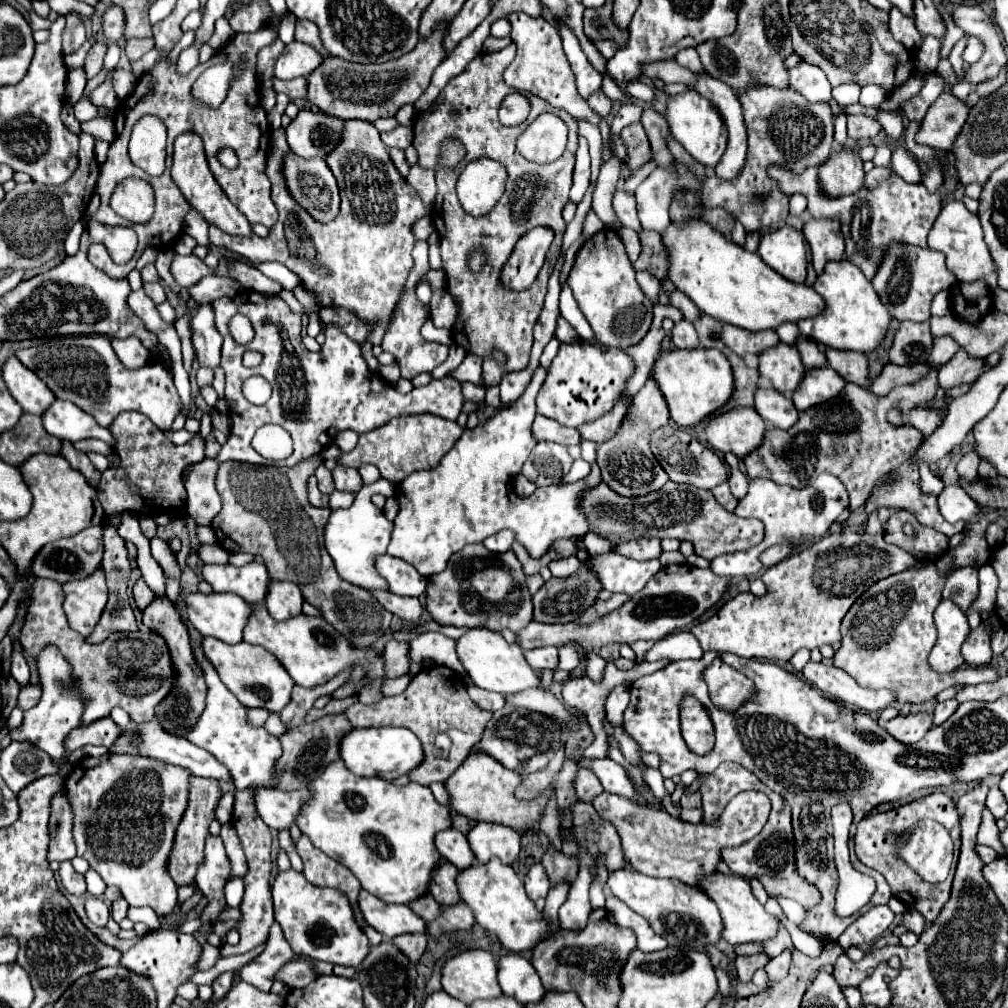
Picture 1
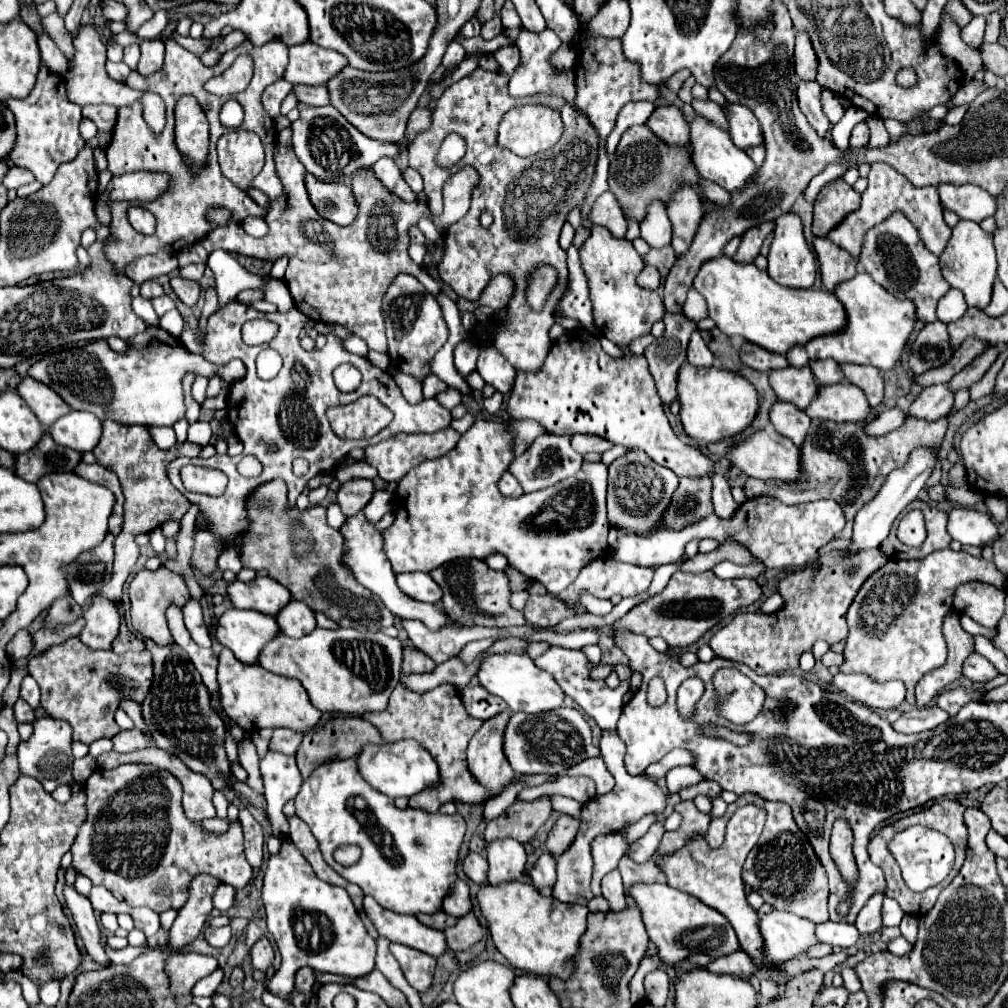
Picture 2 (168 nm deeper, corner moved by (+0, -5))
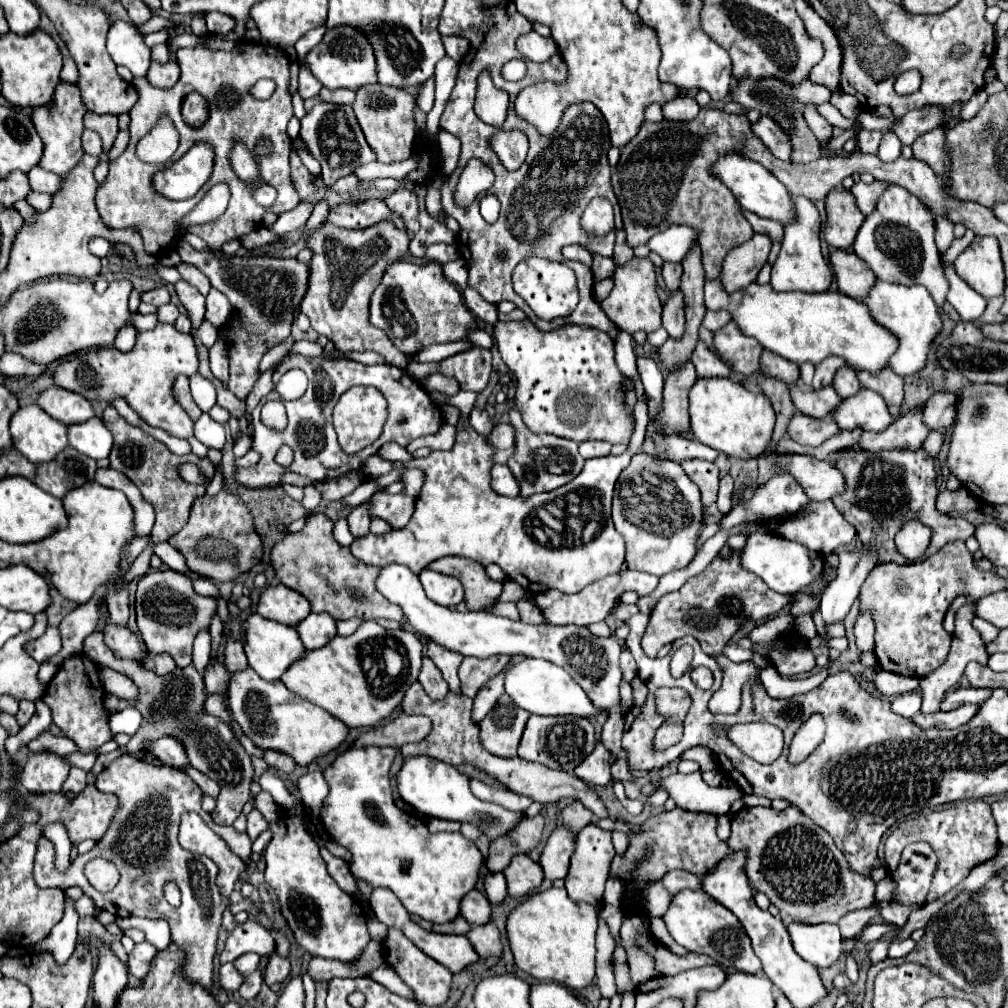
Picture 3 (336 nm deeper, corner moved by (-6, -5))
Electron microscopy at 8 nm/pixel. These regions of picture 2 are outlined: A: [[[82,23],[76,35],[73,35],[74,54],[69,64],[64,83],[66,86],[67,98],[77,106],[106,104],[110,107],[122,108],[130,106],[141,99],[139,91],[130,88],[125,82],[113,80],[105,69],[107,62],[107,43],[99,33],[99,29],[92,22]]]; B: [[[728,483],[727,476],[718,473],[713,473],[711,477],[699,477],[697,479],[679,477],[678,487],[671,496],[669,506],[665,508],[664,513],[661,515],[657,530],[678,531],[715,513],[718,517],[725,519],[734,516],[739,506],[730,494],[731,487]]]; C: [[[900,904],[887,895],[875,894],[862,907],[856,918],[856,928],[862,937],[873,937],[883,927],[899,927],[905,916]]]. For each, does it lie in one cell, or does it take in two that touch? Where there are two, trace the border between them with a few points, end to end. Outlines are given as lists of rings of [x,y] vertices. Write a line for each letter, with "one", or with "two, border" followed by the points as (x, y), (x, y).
A: one
B: two, border (711, 477), (710, 498), (715, 512)
C: two, border (885, 895), (881, 903), (881, 923), (883, 925)

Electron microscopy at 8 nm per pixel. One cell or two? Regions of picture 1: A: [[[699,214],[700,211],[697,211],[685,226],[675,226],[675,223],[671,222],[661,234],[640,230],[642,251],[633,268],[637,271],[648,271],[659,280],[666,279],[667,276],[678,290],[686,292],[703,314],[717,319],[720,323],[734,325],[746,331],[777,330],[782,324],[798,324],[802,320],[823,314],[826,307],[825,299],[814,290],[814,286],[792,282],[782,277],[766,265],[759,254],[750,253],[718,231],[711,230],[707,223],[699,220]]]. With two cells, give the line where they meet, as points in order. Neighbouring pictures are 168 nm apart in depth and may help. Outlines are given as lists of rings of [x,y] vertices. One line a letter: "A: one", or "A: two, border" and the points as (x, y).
A: two, border (661, 233), (661, 239), (668, 257), (667, 275)

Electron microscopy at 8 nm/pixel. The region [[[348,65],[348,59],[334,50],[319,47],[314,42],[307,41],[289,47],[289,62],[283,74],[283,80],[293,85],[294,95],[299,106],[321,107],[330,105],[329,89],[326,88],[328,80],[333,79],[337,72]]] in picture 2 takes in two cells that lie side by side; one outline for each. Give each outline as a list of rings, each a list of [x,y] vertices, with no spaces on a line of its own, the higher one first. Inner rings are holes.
[[[307,41],[289,47],[289,62],[283,80],[290,85],[326,85],[346,65],[348,59],[342,54]]]
[[[293,85],[299,106],[321,107],[330,105],[329,89],[326,85]]]

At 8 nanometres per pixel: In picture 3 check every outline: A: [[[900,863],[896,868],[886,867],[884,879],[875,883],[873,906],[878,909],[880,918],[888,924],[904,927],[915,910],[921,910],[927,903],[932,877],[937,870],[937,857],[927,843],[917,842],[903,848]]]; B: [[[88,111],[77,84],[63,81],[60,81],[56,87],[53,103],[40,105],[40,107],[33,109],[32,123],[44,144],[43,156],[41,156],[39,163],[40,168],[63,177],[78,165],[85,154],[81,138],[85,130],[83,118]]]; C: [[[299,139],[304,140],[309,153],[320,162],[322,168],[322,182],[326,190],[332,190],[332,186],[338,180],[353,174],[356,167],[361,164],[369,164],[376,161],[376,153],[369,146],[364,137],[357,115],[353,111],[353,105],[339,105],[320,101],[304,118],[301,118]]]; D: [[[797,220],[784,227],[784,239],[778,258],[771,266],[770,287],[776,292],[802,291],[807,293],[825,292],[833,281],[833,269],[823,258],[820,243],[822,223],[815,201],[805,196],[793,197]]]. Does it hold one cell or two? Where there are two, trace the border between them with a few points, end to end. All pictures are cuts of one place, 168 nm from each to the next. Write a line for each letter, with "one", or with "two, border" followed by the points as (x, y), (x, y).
A: one
B: one
C: one
D: one

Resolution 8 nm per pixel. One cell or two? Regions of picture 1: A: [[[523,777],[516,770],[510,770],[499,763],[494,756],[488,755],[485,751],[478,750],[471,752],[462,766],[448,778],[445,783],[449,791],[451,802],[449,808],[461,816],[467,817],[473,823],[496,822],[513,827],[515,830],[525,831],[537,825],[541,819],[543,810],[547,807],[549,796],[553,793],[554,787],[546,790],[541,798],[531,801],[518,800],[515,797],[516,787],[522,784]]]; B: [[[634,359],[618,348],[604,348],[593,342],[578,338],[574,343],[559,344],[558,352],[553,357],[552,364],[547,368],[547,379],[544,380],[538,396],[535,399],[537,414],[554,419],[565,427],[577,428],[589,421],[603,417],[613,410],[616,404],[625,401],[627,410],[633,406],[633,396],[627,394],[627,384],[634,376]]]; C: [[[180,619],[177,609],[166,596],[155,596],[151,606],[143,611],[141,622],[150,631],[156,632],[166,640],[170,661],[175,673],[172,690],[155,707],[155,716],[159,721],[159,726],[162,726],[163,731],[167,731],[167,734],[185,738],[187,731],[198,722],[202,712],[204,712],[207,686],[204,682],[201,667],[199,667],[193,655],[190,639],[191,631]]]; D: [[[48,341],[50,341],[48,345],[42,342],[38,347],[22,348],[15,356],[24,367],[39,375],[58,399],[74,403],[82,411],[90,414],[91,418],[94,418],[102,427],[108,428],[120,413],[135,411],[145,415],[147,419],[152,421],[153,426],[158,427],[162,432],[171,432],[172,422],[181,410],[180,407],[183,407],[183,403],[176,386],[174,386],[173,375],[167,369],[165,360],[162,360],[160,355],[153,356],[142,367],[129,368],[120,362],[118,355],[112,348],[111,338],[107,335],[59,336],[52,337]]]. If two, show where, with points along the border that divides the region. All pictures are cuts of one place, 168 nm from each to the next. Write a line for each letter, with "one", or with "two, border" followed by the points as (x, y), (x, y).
A: one
B: one
C: one
D: one

